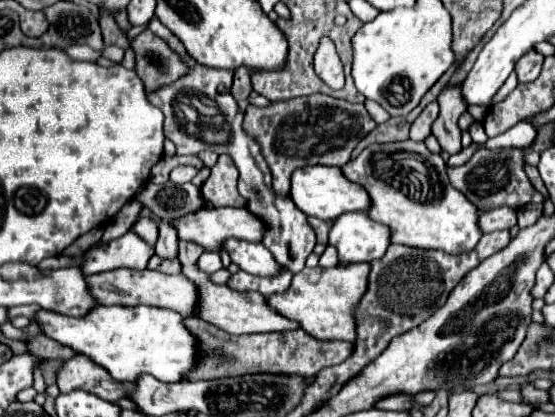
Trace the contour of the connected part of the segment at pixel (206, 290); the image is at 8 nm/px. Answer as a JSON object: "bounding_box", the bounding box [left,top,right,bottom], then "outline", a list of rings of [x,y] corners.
{"bounding_box":[179,241,299,335],"outline":[[[179,241],[179,259],[181,259],[181,273],[195,283],[197,287],[197,307],[195,307],[195,315],[199,315],[199,319],[217,325],[219,329],[225,329],[227,333],[233,335],[241,335],[241,333],[271,333],[271,331],[287,331],[287,329],[297,329],[299,325],[295,325],[293,321],[287,321],[285,317],[279,317],[279,313],[275,313],[265,297],[261,293],[255,291],[233,291],[227,285],[215,285],[209,279],[209,273],[201,271],[197,267],[197,259],[201,257],[203,249],[199,245],[187,245],[187,241]]]}

